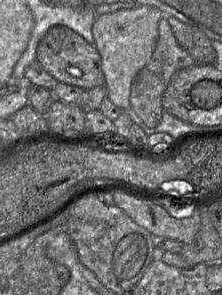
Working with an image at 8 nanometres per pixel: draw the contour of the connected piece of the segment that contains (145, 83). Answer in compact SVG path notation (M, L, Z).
M165 16L160 19L158 29L159 37L155 50L147 65L135 77L130 89L130 106L149 128L155 128L161 122L164 111L161 99L173 74L195 64L189 52L177 42Z

